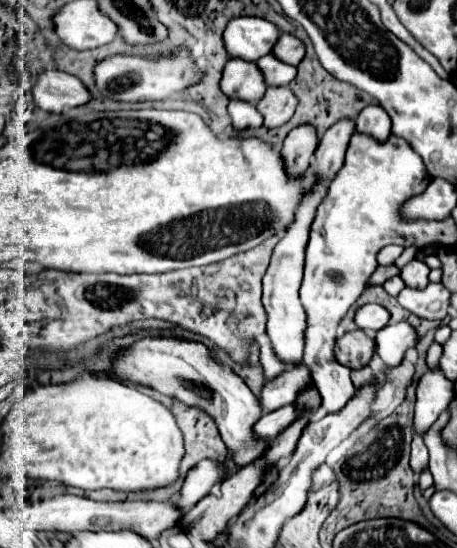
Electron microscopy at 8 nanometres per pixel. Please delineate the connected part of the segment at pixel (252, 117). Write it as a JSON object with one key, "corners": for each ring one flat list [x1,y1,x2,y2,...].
{"corners":[[231,99,229,115,233,119,233,127,235,129,247,129,247,127,261,127,263,125,263,115,249,101]]}

